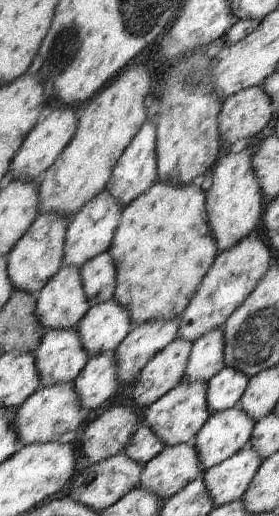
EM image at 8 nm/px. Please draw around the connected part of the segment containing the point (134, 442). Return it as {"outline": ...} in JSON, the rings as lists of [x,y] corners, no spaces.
{"outline":[[[145,424],[131,435],[128,445],[124,448],[130,459],[146,465],[152,458],[155,458],[166,446],[162,440]]]}

